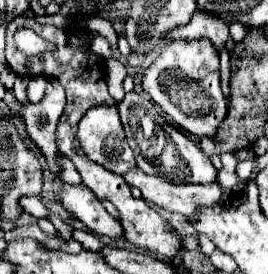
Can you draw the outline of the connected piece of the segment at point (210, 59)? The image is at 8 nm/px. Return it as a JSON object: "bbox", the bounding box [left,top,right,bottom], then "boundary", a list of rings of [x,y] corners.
{"bbox":[143,40,227,136],"boundary":[[[173,40],[167,42],[157,60],[145,70],[143,90],[159,104],[183,130],[193,136],[217,136],[221,120],[225,120],[227,98],[221,90],[219,54],[209,40]]]}

